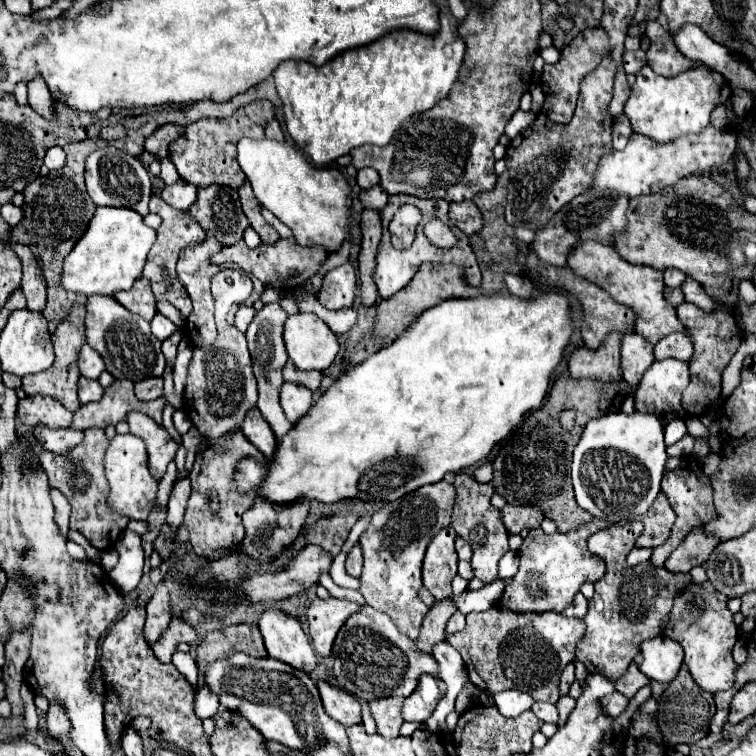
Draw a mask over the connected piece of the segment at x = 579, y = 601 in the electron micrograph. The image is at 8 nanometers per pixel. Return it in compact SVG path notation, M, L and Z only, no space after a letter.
M578 592L576 598L572 600L572 604L564 610L564 614L566 614L566 616L572 616L572 618L584 618L586 610L588 610L588 602L586 602L586 598Z

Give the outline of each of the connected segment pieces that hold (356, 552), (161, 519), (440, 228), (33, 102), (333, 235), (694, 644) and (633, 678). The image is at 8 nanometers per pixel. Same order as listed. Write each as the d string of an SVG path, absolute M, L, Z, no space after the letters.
M358 544L348 552L346 572L348 572L350 576L354 576L354 578L358 578L360 572L362 572L362 552L360 552L360 546L358 546Z
M153 508L146 520L150 529L146 534L141 535L142 541L153 542L157 538L162 526L166 524L166 512L166 508Z
M431 220L424 227L424 233L432 244L440 246L440 248L450 248L456 244L456 236L454 232L448 228L441 220Z
M36 76L28 82L28 102L40 116L52 116L52 94L48 92L48 84L42 76Z
M242 138L238 142L238 164L260 204L292 230L298 244L318 244L328 252L336 252L348 238L350 186L338 168L314 168L292 144L268 138Z
M710 582L688 584L684 590L676 592L674 608L670 612L664 636L682 644L686 656L684 664L688 666L694 682L708 692L730 690L734 684L736 662L732 660L732 648L738 640L738 626L734 614L728 608L728 598L714 590Z
M632 664L628 668L628 672L616 680L616 690L620 694L624 694L626 698L634 698L634 694L646 684L648 684L648 678L638 670L636 664Z

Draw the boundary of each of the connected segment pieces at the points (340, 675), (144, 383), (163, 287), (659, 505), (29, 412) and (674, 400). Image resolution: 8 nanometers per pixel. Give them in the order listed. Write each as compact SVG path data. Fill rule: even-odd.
M362 604L340 628L334 648L334 676L348 694L360 702L370 702L388 696L410 696L422 674L438 676L438 662L432 654L422 652L414 640L404 636L388 616L370 604Z
M150 378L150 380L140 380L136 384L136 398L142 402L156 400L162 396L162 378Z
M154 194L152 200L150 200L150 212L160 214L162 224L160 224L160 228L158 228L158 238L156 238L156 242L154 242L150 254L148 254L148 262L146 262L146 266L144 266L142 276L150 280L152 292L154 292L154 298L156 298L156 300L166 300L166 302L174 304L174 306L182 312L182 316L186 318L186 316L190 316L190 312L192 312L192 300L190 300L188 292L184 290L184 286L180 284L180 280L178 280L178 276L176 276L176 262L178 262L178 254L180 254L184 248L188 248L188 246L192 246L192 244L200 244L200 242L206 238L206 234L204 234L204 230L200 228L200 224L196 224L196 220L190 218L188 212L182 212L182 210L178 210L178 208L172 208L172 206L166 204L158 194Z
M660 492L656 502L652 504L652 508L640 518L644 522L644 532L638 538L638 548L654 548L654 546L664 544L664 540L668 538L670 528L676 520L676 514L672 512L664 492Z
M36 394L26 396L26 404L20 404L20 422L24 426L48 426L48 428L68 428L72 422L72 412L68 412L56 398Z
M676 358L652 362L634 392L636 410L656 414L664 426L674 418L686 418L680 396L688 382L688 362L680 362Z

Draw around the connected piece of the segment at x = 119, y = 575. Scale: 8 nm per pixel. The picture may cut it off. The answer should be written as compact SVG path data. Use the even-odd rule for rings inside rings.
M126 530L120 540L116 542L116 550L120 554L118 564L108 572L114 584L122 594L132 592L140 578L142 578L142 566L144 566L144 552L140 544L140 536L136 532Z

